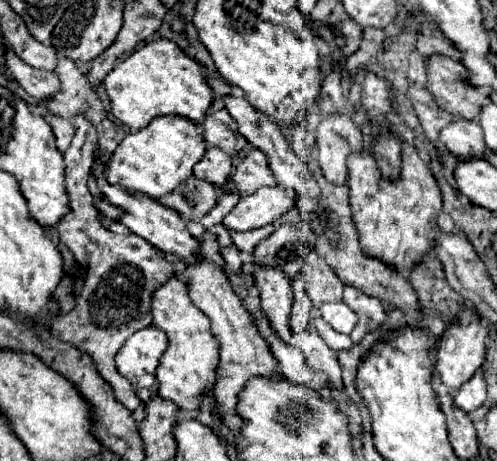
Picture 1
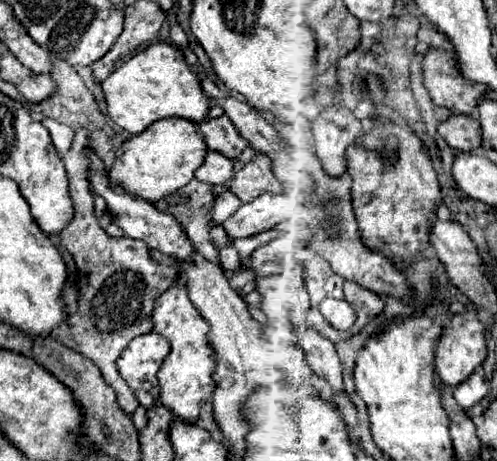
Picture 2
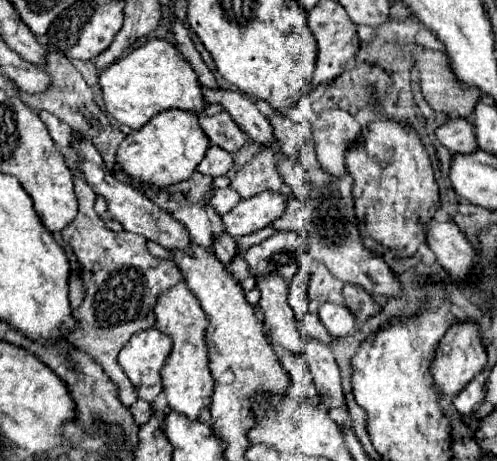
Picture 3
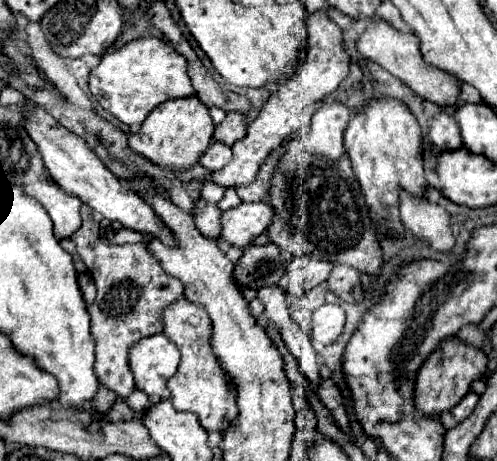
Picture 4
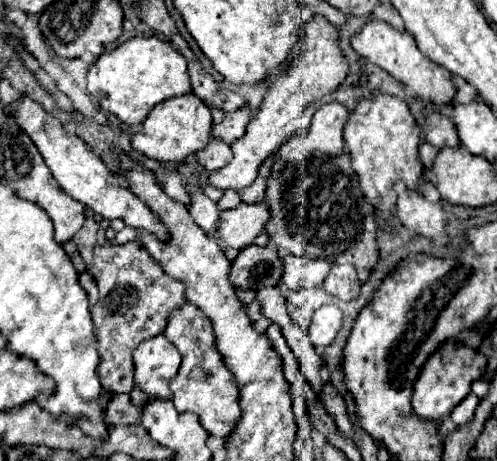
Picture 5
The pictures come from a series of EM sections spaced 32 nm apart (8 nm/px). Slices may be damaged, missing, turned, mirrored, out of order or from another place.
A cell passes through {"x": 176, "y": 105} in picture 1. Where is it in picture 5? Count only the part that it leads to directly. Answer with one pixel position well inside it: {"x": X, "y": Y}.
{"x": 127, "y": 82}

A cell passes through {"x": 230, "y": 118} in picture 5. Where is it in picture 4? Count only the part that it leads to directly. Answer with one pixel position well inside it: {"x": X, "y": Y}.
{"x": 230, "y": 131}

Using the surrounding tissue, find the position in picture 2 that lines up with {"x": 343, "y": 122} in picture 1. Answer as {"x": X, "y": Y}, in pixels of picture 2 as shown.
{"x": 343, "y": 117}

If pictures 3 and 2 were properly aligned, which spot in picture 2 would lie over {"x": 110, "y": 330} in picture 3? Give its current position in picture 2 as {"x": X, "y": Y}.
{"x": 110, "y": 335}

